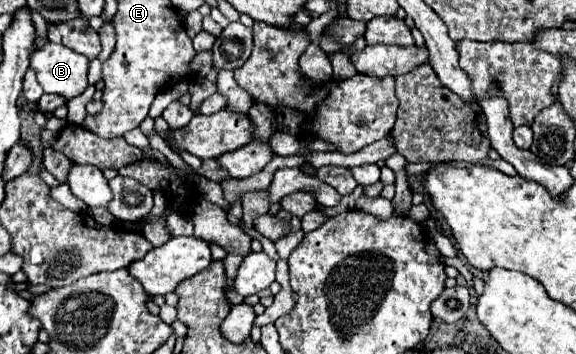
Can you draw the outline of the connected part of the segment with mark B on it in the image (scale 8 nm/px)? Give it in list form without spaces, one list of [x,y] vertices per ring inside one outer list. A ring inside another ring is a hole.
[[[46,43],[44,49],[32,55],[30,67],[36,71],[44,93],[56,93],[66,101],[78,97],[88,87],[88,57],[64,45]]]

